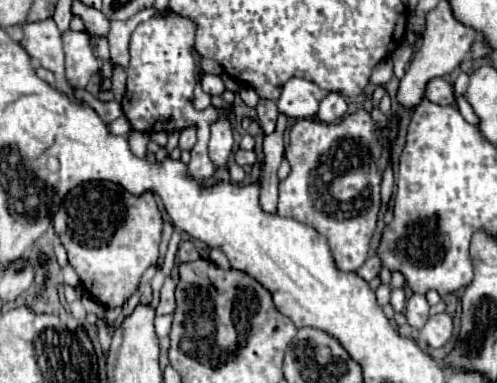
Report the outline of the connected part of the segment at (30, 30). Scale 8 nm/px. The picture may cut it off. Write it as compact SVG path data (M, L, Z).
M46 19L36 23L24 23L22 29L24 29L24 37L20 41L22 47L28 51L30 57L38 59L44 69L54 71L56 89L60 89L62 93L74 99L72 89L66 83L66 75L64 75L64 51L56 23L52 19Z

